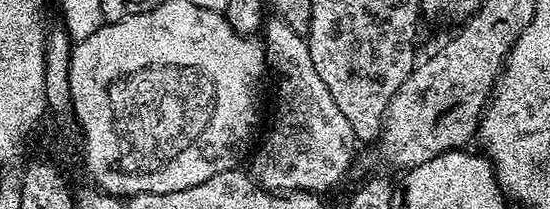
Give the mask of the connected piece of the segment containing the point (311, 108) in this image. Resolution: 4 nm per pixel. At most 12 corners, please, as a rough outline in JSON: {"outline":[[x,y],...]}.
{"outline":[[272,17],[272,128],[251,156],[265,191],[325,193],[357,137],[305,36]]}

